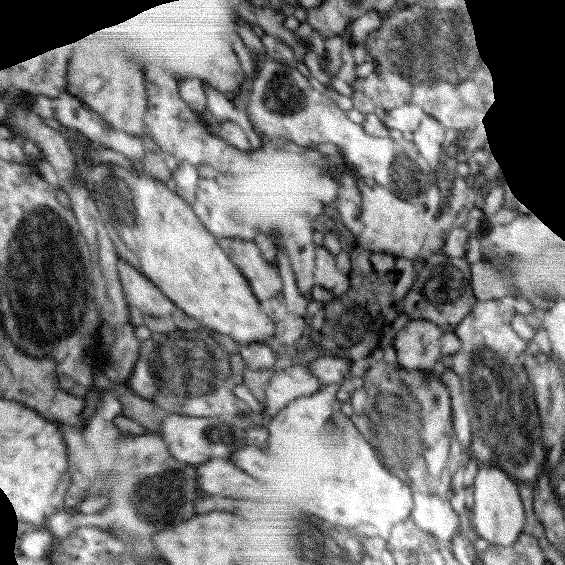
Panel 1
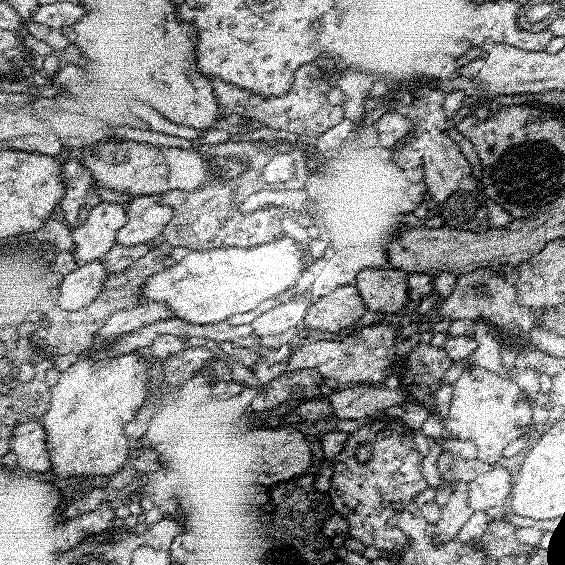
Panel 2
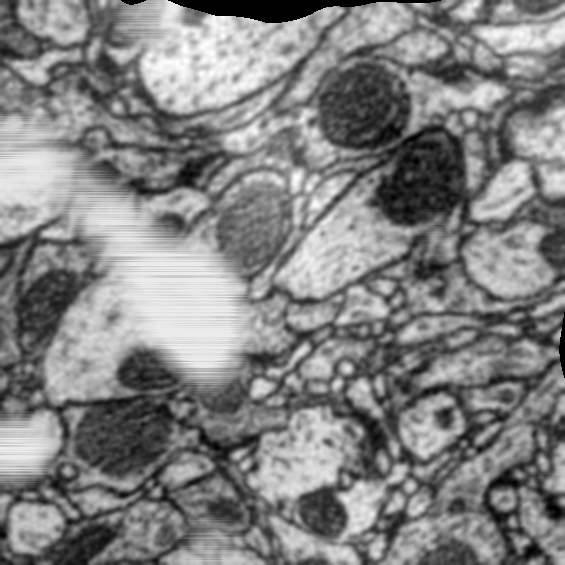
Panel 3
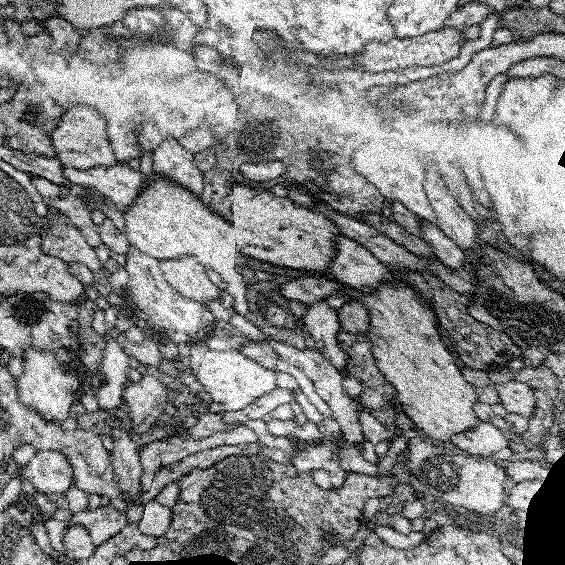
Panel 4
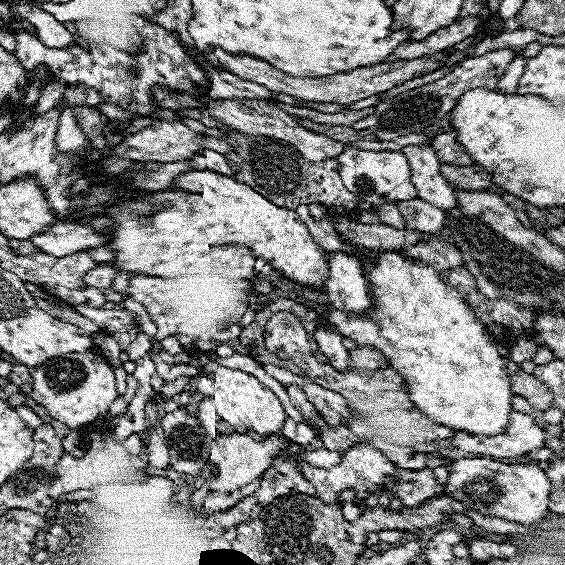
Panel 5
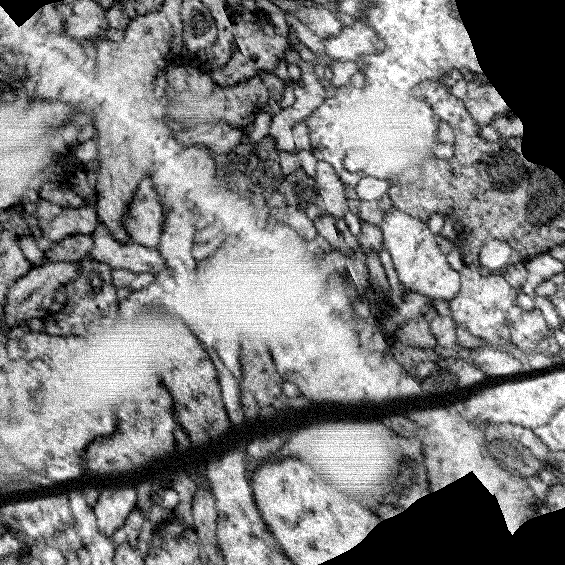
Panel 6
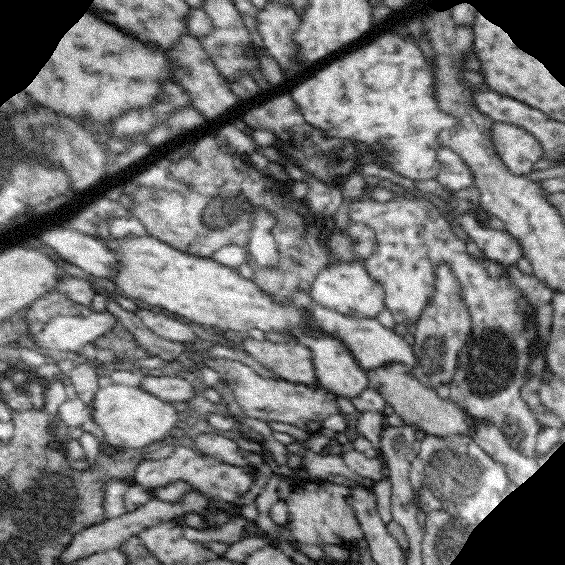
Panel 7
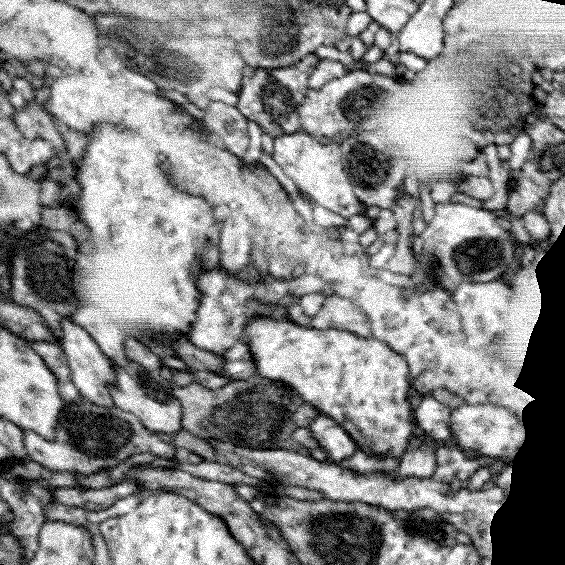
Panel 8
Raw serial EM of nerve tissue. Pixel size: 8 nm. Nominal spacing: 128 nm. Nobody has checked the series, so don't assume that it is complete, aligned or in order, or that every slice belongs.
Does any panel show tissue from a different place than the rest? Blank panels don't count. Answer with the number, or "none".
none

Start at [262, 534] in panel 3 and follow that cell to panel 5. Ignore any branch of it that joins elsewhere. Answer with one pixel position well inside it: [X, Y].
[211, 502]

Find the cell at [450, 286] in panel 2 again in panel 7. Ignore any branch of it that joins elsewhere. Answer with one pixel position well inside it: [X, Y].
[368, 424]

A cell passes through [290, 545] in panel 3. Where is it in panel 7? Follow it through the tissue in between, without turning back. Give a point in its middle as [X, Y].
[269, 563]

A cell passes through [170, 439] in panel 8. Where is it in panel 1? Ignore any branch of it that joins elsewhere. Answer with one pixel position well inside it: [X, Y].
[142, 410]

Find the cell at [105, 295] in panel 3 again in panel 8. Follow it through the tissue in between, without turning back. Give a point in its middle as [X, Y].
[151, 245]

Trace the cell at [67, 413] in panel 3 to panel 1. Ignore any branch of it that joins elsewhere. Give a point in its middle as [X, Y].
[402, 416]

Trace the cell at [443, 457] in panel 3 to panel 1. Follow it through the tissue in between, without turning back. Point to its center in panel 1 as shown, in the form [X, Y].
[344, 102]

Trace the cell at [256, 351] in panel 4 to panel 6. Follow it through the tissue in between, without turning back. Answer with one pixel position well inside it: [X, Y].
[330, 190]

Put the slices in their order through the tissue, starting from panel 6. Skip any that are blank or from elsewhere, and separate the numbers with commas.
6, 2, 7, 4, 5, 8, 1, 3

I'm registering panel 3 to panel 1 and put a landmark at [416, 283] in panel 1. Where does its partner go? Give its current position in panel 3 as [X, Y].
[242, 491]

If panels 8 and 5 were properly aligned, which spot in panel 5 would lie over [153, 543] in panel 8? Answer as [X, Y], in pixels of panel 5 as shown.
[320, 19]

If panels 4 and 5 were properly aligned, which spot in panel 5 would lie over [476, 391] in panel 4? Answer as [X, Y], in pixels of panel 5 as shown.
[521, 392]

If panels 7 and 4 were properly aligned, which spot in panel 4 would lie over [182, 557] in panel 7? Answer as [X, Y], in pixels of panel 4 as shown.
[92, 517]

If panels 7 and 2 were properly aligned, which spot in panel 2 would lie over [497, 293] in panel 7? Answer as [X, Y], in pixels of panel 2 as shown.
[492, 129]

